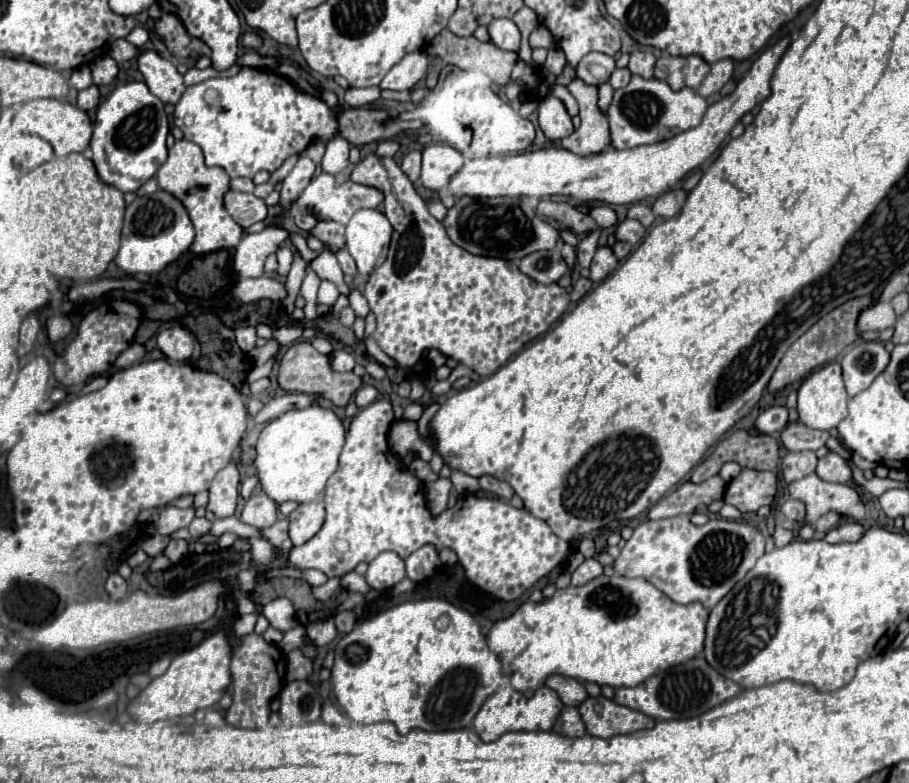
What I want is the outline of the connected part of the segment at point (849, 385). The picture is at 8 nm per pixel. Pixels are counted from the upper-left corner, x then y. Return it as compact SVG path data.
M858 342L842 358L842 372L848 396L866 390L874 378L888 366L890 354L882 342Z

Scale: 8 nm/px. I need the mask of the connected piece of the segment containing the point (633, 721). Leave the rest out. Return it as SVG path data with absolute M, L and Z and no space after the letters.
M604 696L588 698L578 706L586 732L598 738L610 738L616 734L630 734L642 728L652 728L654 720L642 712L620 706Z

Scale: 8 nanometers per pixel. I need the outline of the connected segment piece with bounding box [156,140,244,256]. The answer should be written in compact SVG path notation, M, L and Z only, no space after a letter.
M178 140L168 154L168 160L160 166L156 174L158 186L170 194L174 194L186 208L192 226L196 230L196 238L190 246L192 254L210 254L216 250L236 248L242 240L242 228L232 220L232 216L224 208L224 194L230 190L230 176L226 170L214 166L208 168L204 164L204 156L198 144L190 140Z

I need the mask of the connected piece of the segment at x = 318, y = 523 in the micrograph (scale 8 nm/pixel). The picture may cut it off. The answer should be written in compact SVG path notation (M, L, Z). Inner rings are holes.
M314 500L300 504L298 510L290 514L290 540L294 546L306 544L324 524L324 502Z

